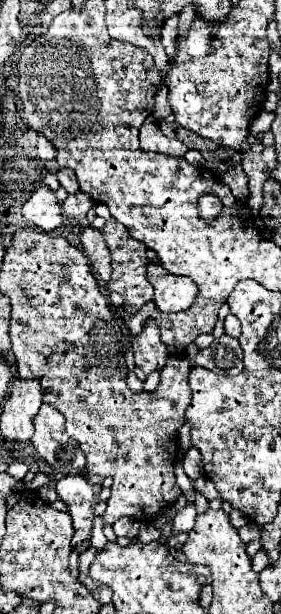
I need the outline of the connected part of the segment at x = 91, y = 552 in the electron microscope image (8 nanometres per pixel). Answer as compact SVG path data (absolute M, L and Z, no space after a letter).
M88 548L86 552L82 552L80 554L80 560L78 560L78 564L80 564L80 580L90 580L90 576L88 576L88 566L92 564L92 560L96 558L96 554L98 554L98 550L96 548Z

